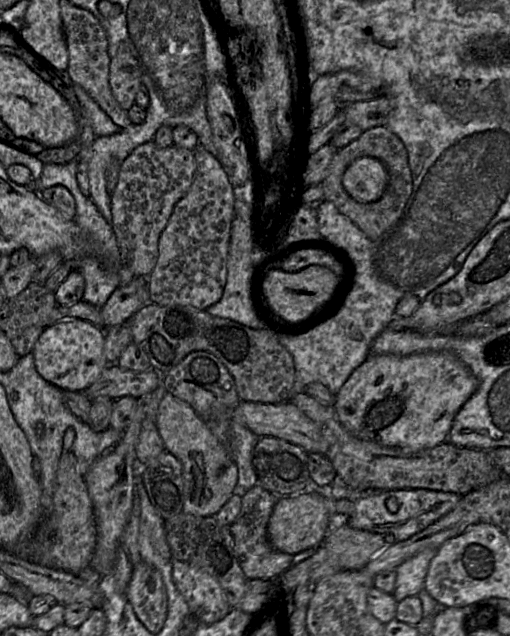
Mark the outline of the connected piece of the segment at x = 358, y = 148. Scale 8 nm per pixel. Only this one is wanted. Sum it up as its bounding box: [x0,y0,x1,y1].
[320,126,413,240]

